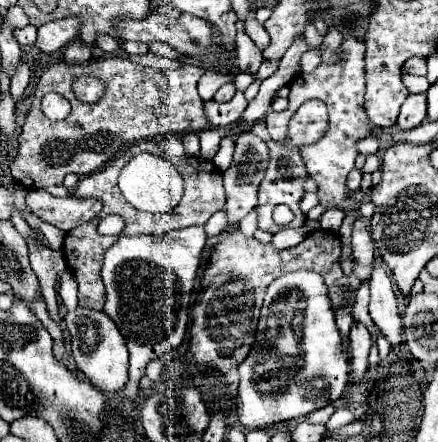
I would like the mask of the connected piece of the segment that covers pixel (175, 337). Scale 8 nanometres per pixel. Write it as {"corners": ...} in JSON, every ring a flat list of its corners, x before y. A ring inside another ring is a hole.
{"corners":[[203,227,171,231,165,237,139,235,119,237,103,259,103,283,106,299,103,311,117,323,129,347,129,383,123,395,137,397,139,379,151,359,175,349,187,331,191,291,195,285,201,251,205,247]]}

